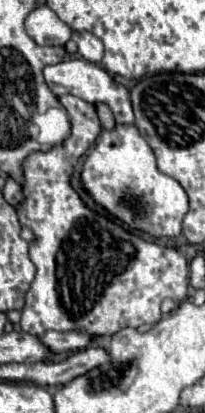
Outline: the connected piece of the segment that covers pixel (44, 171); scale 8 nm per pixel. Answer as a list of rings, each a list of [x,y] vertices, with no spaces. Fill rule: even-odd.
[[[72,94],[60,96],[60,104],[70,116],[70,136],[46,152],[32,152],[22,162],[22,202],[16,206],[20,224],[34,232],[34,242],[30,244],[30,260],[36,264],[36,280],[26,294],[26,306],[22,310],[20,326],[24,332],[42,336],[48,330],[68,332],[84,330],[90,336],[112,336],[122,328],[138,328],[142,324],[154,324],[162,318],[160,304],[164,298],[182,302],[188,290],[188,262],[176,250],[160,246],[156,242],[146,242],[140,236],[124,230],[120,224],[108,220],[106,216],[90,210],[78,192],[72,188],[70,180],[74,176],[74,166],[78,158],[96,142],[102,126],[94,104],[74,98]]]

